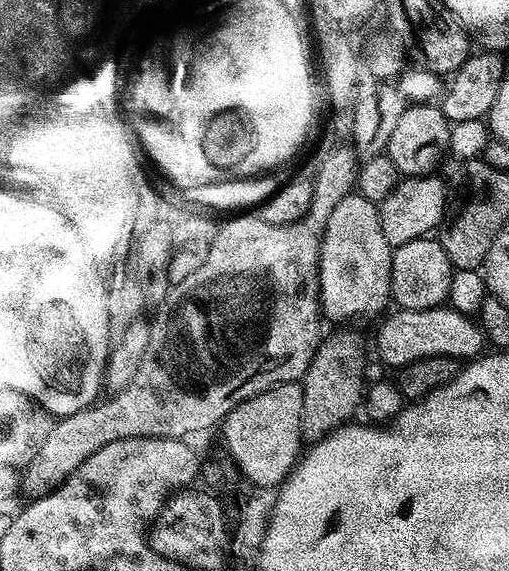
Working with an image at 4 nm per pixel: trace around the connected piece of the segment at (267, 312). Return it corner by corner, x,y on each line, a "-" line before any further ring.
334,149
322,161
319,167
319,177
314,181
314,202
312,207
306,214
296,223
288,223
287,225
273,225
272,223
264,223
264,219
260,219
256,215
250,217
238,217
242,215
234,215
231,221
222,221
218,226
218,234
215,242
212,243
212,252
208,254
208,259
195,271
192,275
188,275
188,279
184,279
184,283
173,286
167,292
164,300
161,302
162,310
158,313
158,318
153,318
150,326
150,339
148,341
148,351
144,355
144,359
138,364
138,369
129,378
130,381
111,401
107,399
101,400
99,403
92,405
89,409
55,420
50,426
50,434
48,439
44,441
44,447
40,449
37,455
30,460
29,465
25,468
24,478
22,480
22,489
28,491
29,498
37,499
46,496
46,494
57,489
63,481
67,481
72,474
78,470
80,465
92,455
96,455
96,451
100,451
100,447
104,447
108,443
112,443
116,439
132,439
133,437
176,437
179,439
190,439
193,433
202,433
205,429
217,426
226,420
226,416
240,403
244,403
250,397
255,397
257,393
268,391
272,387
282,385
285,381
301,382
306,376
308,367
314,358
314,352
318,350
322,333
323,314
320,312
320,294
318,291
318,256
322,250
322,236
326,230
330,216
335,207
334,193
337,195
346,195
351,192
352,185
345,181
342,177
357,178
360,170
360,161
354,158
354,153
350,149

